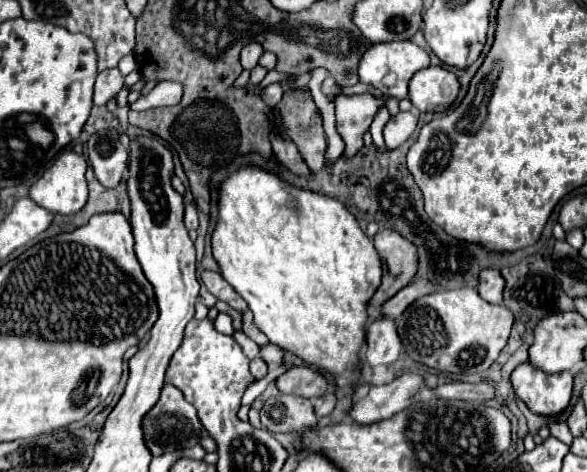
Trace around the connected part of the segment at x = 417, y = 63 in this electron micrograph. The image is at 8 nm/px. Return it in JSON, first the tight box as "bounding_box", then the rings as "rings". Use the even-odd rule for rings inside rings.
{"bounding_box":[359,41,429,99],"rings":[[[393,41],[393,43],[375,43],[371,45],[359,59],[359,83],[373,85],[387,97],[405,99],[407,83],[415,71],[429,67],[429,55],[425,49],[415,45],[413,41]]]}

